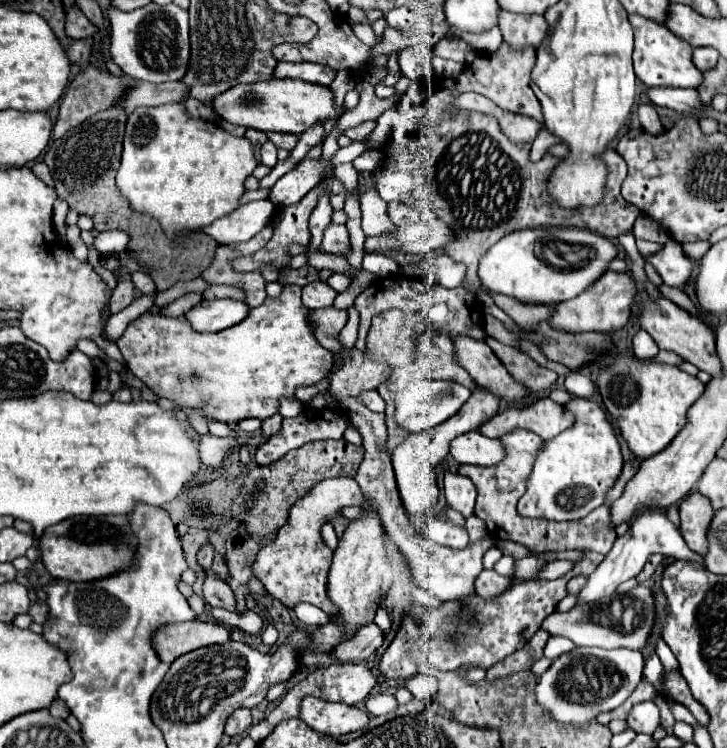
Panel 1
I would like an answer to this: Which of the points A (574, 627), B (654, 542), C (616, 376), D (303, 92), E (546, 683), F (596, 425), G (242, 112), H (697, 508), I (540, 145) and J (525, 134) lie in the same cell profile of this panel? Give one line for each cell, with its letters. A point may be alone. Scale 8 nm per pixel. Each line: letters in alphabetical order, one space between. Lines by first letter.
A
B
C
D G
E
F
H
I
J

